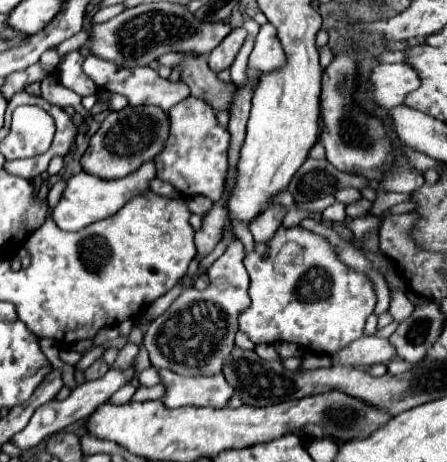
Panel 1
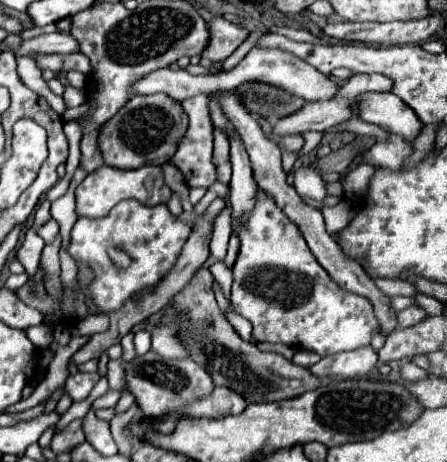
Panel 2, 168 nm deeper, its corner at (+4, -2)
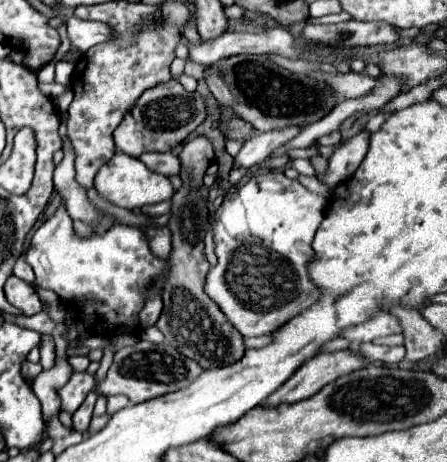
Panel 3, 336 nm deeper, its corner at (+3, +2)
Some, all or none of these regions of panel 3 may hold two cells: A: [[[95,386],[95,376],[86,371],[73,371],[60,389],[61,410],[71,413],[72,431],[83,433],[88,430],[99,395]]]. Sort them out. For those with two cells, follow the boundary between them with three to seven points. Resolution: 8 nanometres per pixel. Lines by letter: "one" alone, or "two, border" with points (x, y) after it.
A: two, border (94, 391), (91, 390), (81, 404), (71, 413)

